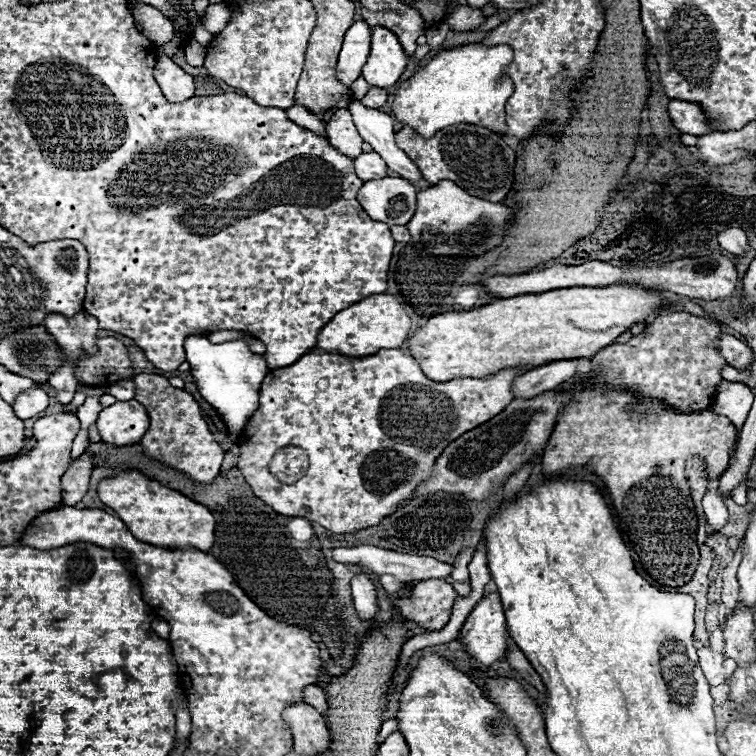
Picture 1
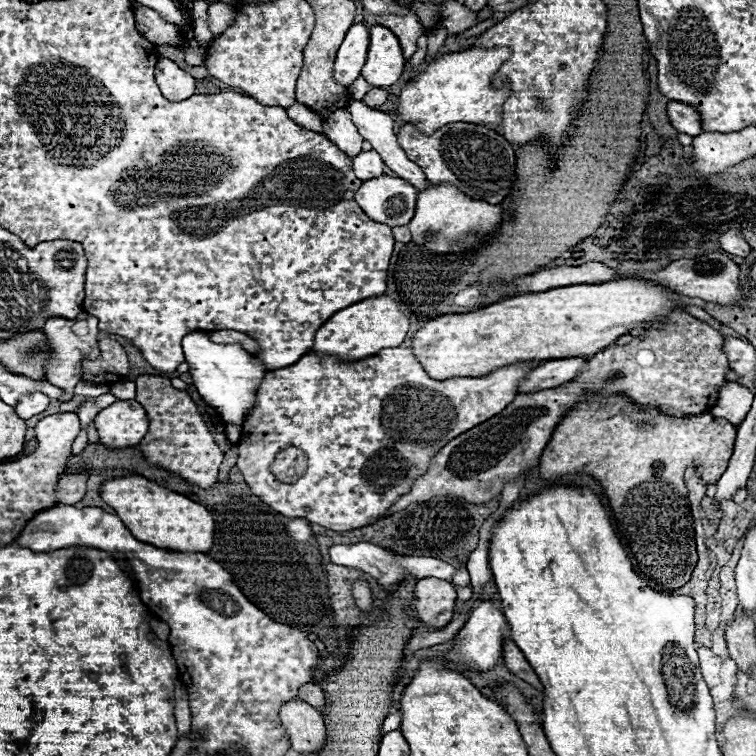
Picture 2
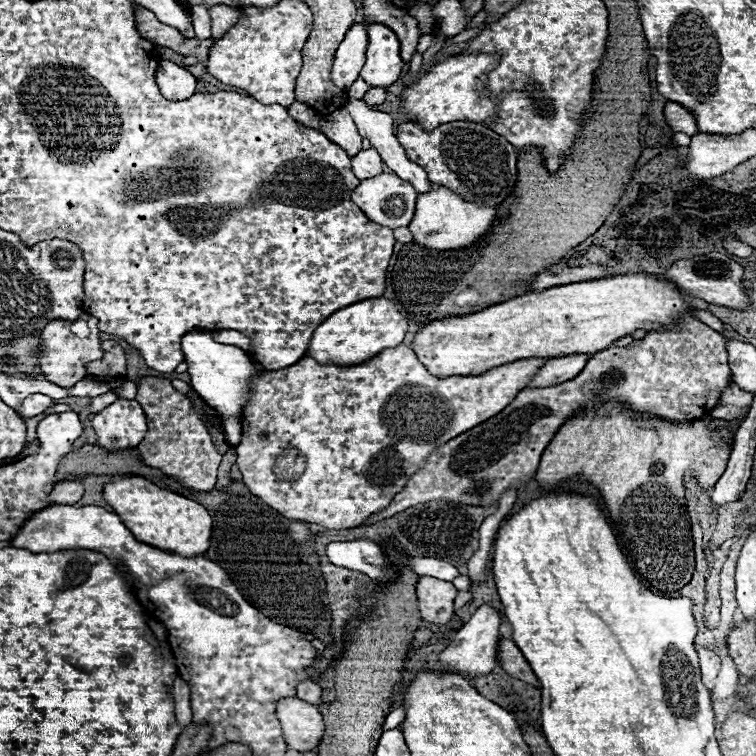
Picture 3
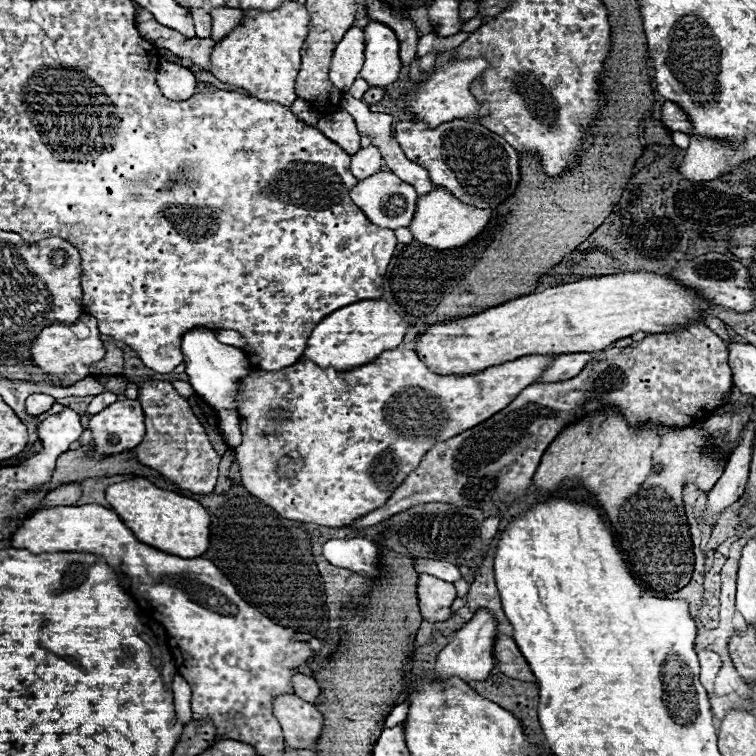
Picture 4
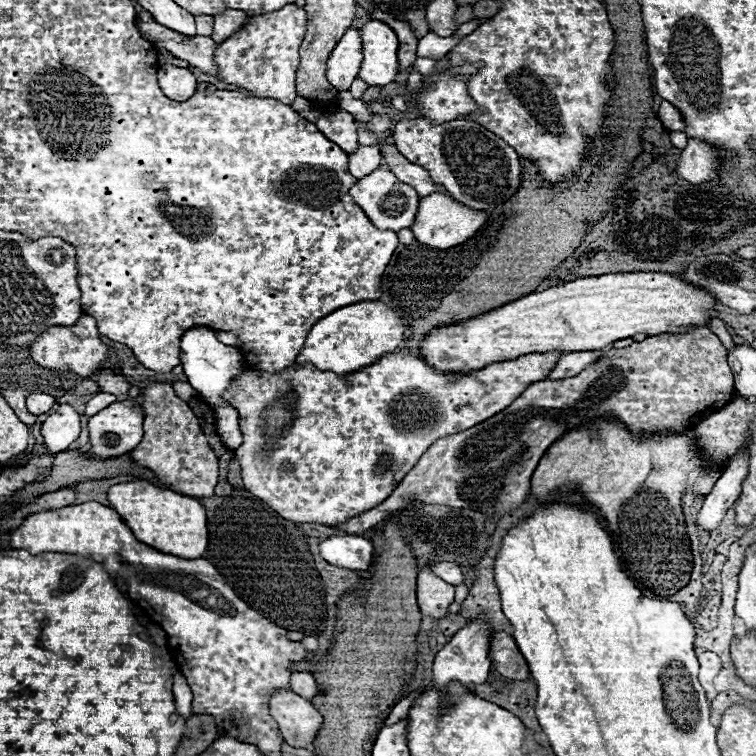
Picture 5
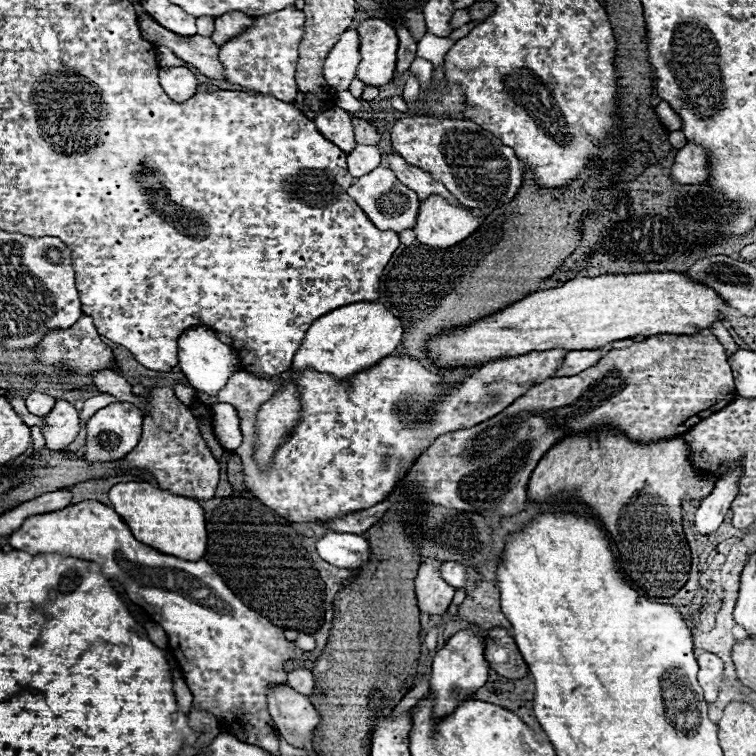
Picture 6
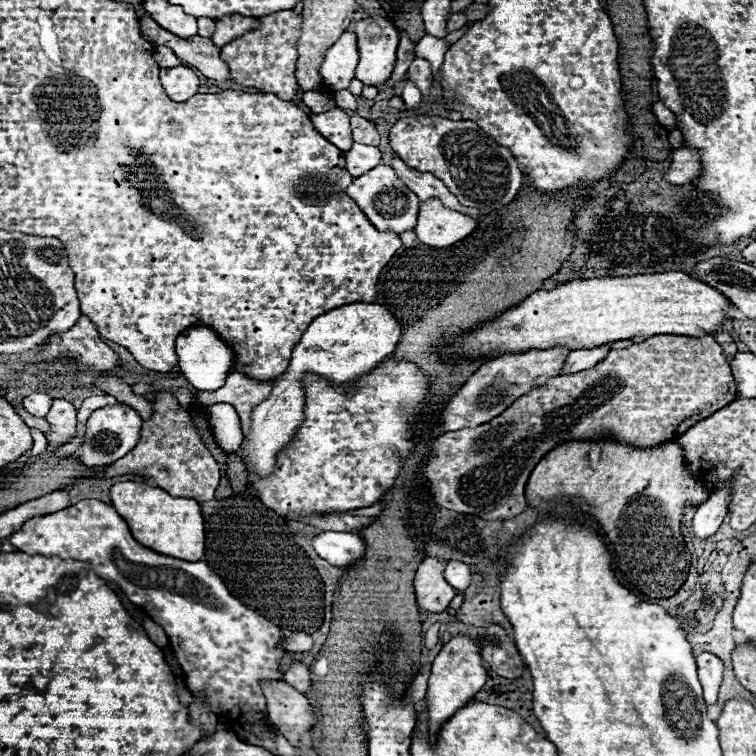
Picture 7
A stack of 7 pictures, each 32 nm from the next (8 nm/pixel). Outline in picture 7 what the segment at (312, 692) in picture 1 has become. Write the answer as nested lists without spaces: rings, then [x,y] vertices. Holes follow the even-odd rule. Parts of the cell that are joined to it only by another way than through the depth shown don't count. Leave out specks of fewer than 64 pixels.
[[[292,660],[288,670],[284,670],[284,680],[288,684],[292,684],[298,692],[308,692],[308,688],[310,688],[310,670],[302,662]]]

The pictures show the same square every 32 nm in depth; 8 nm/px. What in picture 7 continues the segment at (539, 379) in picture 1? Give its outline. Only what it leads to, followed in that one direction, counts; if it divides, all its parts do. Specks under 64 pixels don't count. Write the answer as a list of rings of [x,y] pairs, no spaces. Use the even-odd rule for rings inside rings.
[[[608,346],[572,350],[566,364],[564,364],[564,370],[560,374],[574,374],[574,372],[582,372],[586,368],[592,368],[594,364],[598,364],[598,360],[604,360],[608,356],[608,352],[610,352]]]

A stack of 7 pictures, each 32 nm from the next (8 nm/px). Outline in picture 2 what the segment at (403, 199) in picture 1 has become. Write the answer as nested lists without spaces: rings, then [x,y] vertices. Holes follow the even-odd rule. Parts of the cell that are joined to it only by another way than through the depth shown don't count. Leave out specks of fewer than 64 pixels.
[[[382,174],[378,178],[364,180],[354,192],[354,200],[370,220],[396,228],[406,226],[412,220],[416,194],[416,188],[406,180]]]

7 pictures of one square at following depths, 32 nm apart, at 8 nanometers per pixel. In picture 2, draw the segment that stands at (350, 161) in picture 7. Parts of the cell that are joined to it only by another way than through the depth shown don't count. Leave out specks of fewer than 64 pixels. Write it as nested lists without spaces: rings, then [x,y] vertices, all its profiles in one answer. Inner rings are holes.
[[[374,150],[360,152],[356,158],[352,158],[352,166],[354,166],[354,174],[360,180],[370,180],[374,176],[384,174],[384,162],[378,156],[378,152],[374,152]]]

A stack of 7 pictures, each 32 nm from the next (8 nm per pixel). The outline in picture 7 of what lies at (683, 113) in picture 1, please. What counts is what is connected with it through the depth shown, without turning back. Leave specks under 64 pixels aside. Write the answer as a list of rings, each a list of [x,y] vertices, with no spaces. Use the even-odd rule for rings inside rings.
[[[656,102],[654,108],[652,108],[652,112],[654,112],[656,120],[658,120],[662,126],[666,126],[668,130],[674,130],[674,128],[676,128],[676,118],[674,118],[674,114],[672,114],[662,102]]]

